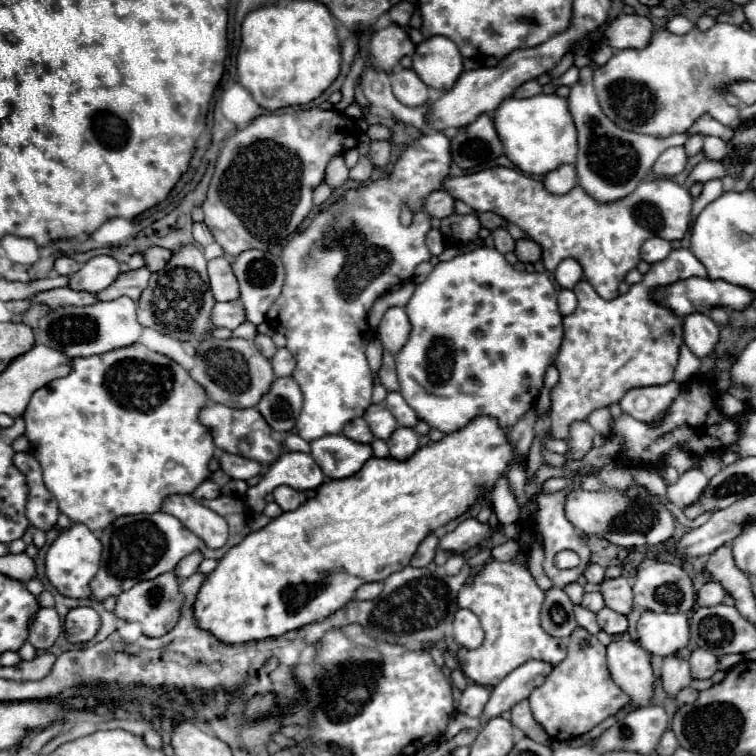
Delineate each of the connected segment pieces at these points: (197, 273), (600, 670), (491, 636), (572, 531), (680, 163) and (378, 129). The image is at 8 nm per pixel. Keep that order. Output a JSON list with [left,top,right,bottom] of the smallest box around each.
[[137,245,215,341],[529,627,627,741],[457,557,545,687],[517,485,591,589],[653,147,687,177],[367,124,392,141]]

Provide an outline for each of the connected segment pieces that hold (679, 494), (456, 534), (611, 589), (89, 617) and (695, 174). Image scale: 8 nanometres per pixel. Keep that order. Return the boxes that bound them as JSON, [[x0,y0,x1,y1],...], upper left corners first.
[[667,463,709,507],[437,519,493,553],[601,577,635,615],[65,607,99,643],[685,159,727,187]]

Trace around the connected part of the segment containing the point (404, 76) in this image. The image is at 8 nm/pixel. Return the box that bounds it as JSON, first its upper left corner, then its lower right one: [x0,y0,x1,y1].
[391,69,429,107]

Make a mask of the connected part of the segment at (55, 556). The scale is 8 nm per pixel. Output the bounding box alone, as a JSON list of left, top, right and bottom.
[45,523,101,599]

